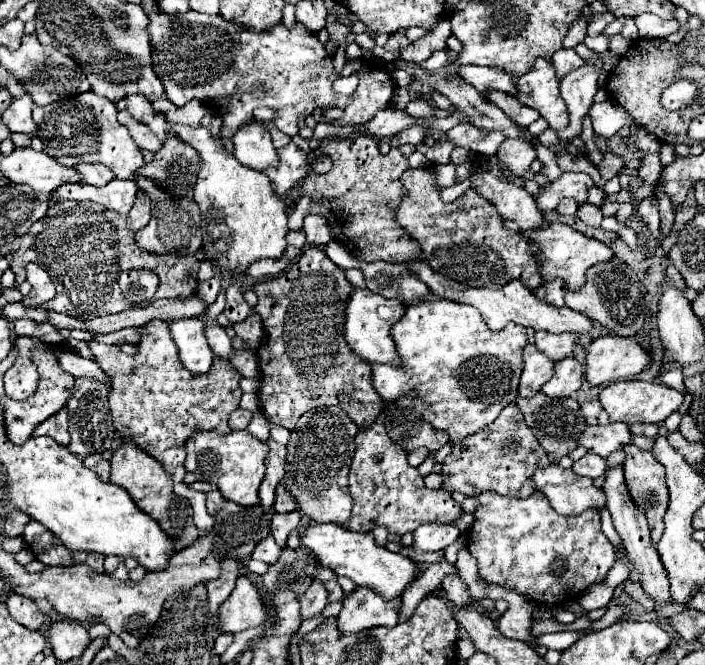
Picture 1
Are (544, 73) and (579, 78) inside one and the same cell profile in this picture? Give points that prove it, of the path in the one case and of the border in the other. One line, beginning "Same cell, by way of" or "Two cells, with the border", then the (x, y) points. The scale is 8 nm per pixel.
Two cells, with the border (557, 132), (559, 130), (565, 129), (569, 123), (569, 111), (566, 102), (562, 99), (562, 96), (560, 95), (559, 78)

